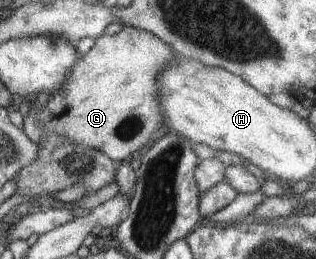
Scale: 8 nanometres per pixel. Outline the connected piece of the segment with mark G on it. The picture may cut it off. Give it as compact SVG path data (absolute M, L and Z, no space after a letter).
M124 26L118 33L102 34L95 39L89 52L78 58L71 74L67 76L67 84L57 94L49 96L46 106L30 106L27 116L23 118L23 130L35 144L43 142L49 134L57 134L65 136L75 144L102 152L111 160L125 160L167 131L159 100L157 78L163 74L165 68L169 68L171 60L175 60L177 56L177 52L166 42L147 30Z

